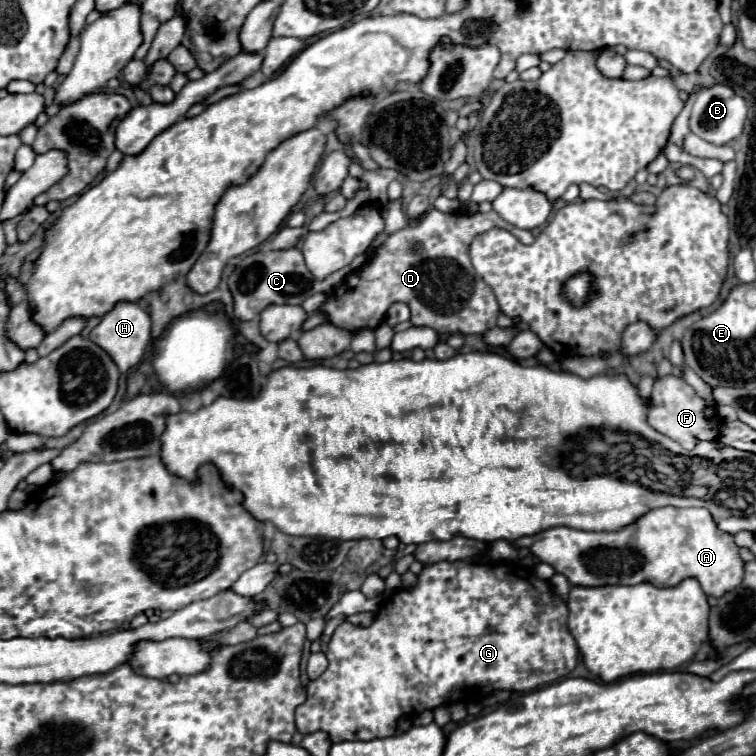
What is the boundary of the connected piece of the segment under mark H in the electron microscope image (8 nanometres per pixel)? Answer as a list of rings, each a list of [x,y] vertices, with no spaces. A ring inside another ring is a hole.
[[[118,303],[112,311],[108,311],[102,321],[90,331],[90,341],[108,351],[112,361],[118,365],[120,373],[126,373],[130,367],[138,365],[146,353],[146,347],[152,339],[150,335],[150,315],[136,303]]]

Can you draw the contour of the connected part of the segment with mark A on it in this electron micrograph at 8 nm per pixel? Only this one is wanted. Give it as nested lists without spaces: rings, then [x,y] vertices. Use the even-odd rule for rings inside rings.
[[[660,507],[644,513],[640,519],[630,523],[620,531],[580,531],[570,527],[554,527],[542,533],[522,537],[514,541],[516,547],[528,547],[540,561],[554,567],[556,573],[564,575],[574,587],[604,587],[604,585],[640,585],[652,583],[660,589],[676,587],[684,579],[698,579],[706,595],[720,599],[720,595],[732,591],[744,579],[744,561],[740,557],[740,547],[734,543],[730,533],[720,531],[708,509],[678,509],[678,507]]]

